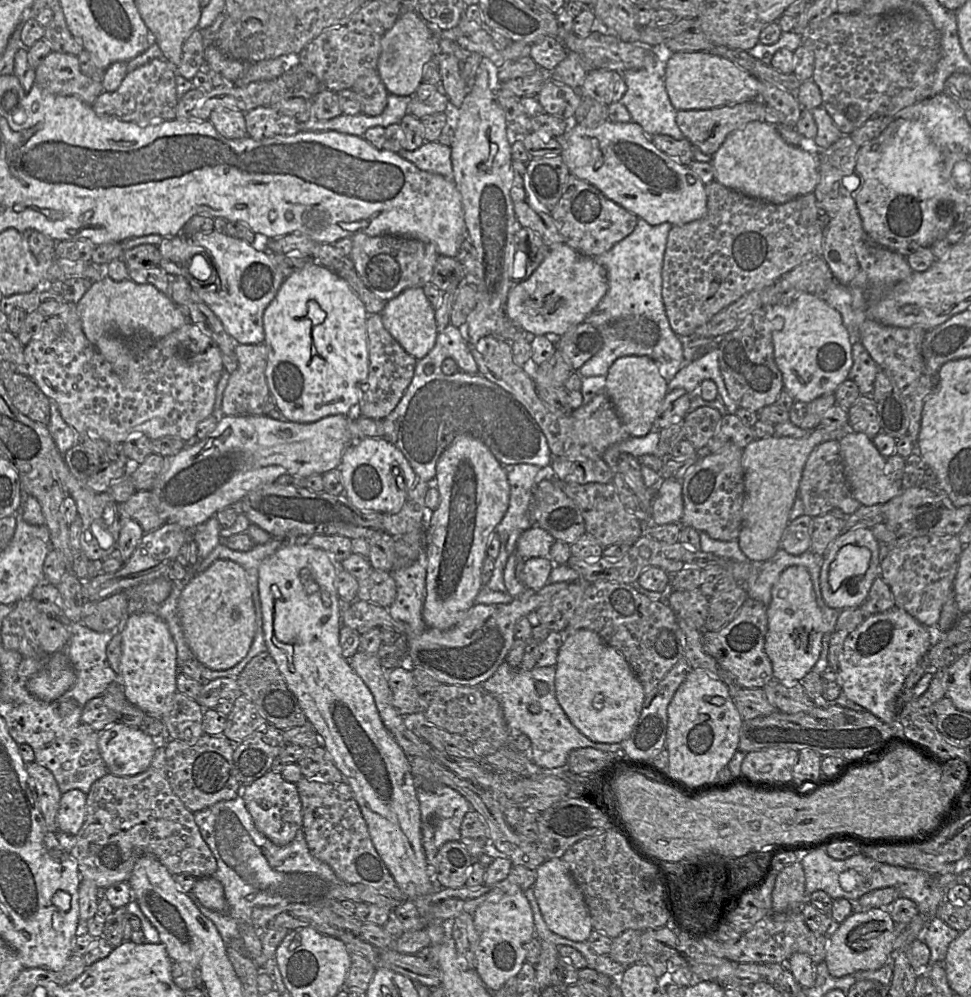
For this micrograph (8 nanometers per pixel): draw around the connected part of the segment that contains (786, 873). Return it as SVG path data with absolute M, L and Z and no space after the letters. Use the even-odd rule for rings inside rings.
M796 861L779 871L772 891L774 913L800 911L806 903L805 875L800 861Z

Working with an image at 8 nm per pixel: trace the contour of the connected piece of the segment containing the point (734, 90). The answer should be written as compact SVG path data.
M710 52L673 53L666 63L664 82L670 102L677 111L712 109L760 100L757 79L732 61Z

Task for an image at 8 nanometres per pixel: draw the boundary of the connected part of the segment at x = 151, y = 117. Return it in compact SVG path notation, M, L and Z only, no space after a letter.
M153 59L147 64L127 73L119 88L113 92L103 91L92 105L100 116L115 117L125 122L150 124L176 118L178 97L176 92L175 67L169 63Z

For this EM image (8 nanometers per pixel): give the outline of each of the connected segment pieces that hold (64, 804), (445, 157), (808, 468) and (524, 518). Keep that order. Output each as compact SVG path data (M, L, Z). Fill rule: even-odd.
M71 789L61 795L57 814L58 833L75 837L81 829L86 815L87 794Z
M424 142L414 151L403 148L397 152L402 158L410 161L422 171L439 174L446 180L454 182L451 162L451 147L436 142Z
M828 440L814 447L805 463L798 495L804 506L804 515L816 517L840 509L846 516L853 514L860 503L852 496L844 475L838 440Z
M509 464L503 466L507 480L510 486L510 497L507 511L495 527L494 532L498 535L500 541L500 549L497 558L494 560L494 568L489 582L484 586L486 589L493 592L506 592L506 587L503 580L503 572L507 563L508 557L516 549L516 541L521 532L531 527L529 520L529 509L532 506L534 487L543 477L546 470L532 464Z

